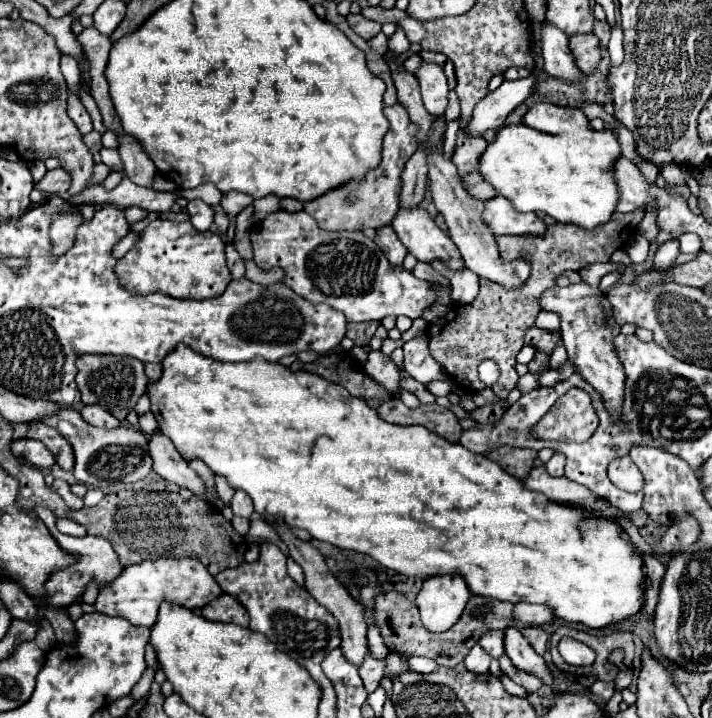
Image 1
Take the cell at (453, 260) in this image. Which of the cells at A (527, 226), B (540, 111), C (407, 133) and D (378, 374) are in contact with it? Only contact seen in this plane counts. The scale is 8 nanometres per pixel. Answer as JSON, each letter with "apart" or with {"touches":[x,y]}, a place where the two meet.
{"A":"apart","B":"apart","C":{"touches":[394,217]},"D":"apart"}

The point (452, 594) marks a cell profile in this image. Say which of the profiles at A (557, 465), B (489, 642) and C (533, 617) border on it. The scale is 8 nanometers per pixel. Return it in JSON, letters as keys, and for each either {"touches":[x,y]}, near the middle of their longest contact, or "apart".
{"A":"apart","B":"apart","C":"apart"}

